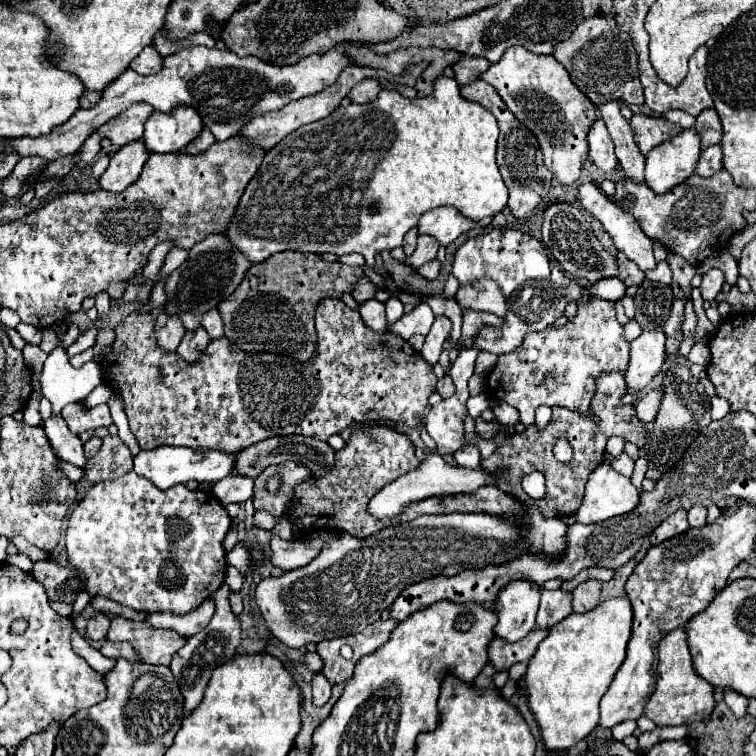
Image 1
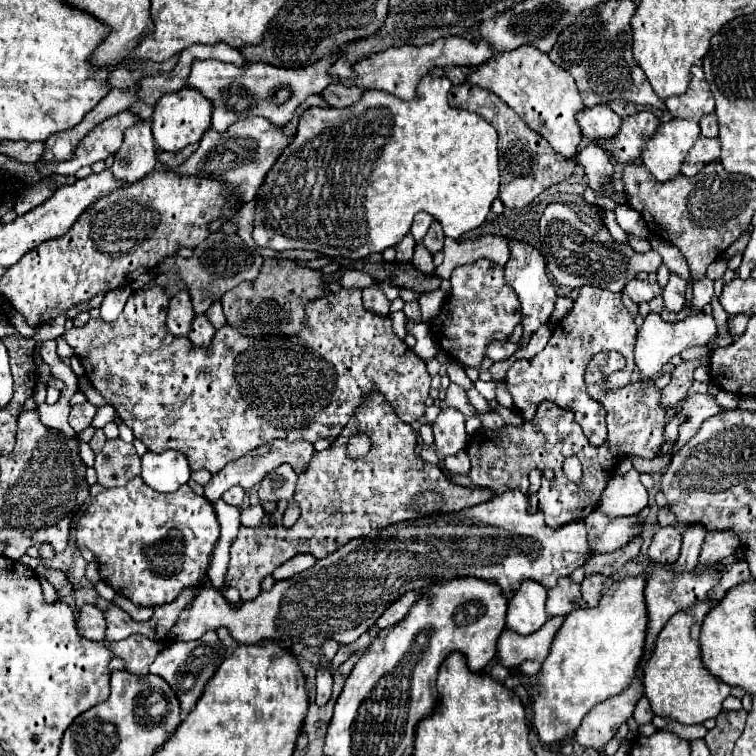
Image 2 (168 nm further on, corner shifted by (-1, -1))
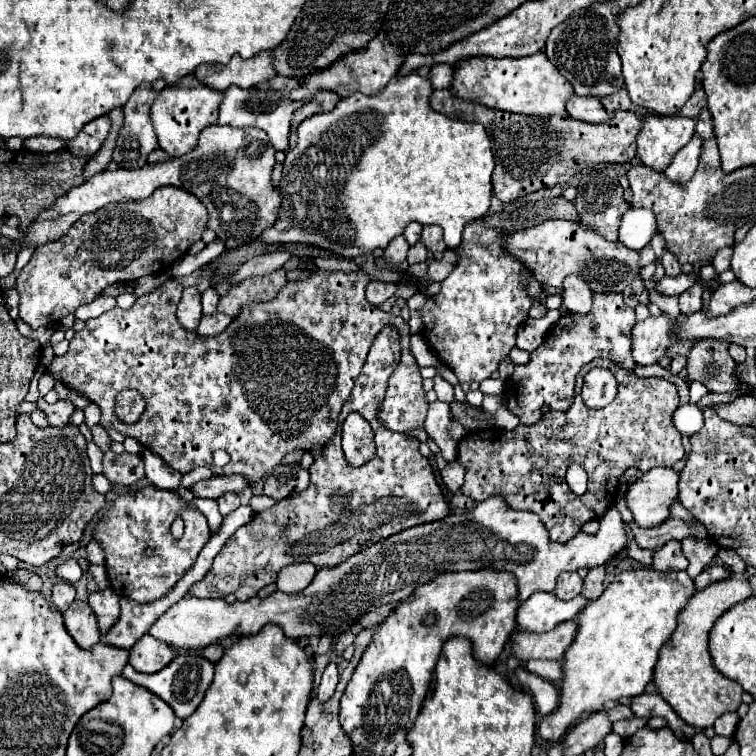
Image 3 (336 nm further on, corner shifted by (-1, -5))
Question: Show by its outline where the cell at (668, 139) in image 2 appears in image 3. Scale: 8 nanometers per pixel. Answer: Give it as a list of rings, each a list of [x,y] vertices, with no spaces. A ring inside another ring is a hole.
[[[656,114],[648,116],[636,138],[638,158],[648,168],[664,172],[670,166],[676,152],[684,148],[696,134],[694,126],[696,122],[692,118]]]

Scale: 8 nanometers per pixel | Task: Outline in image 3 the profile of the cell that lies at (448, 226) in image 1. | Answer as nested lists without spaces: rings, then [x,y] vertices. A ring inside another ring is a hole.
[[[412,222],[412,224],[408,224],[406,226],[406,230],[404,230],[404,238],[408,240],[408,244],[410,246],[414,246],[416,242],[420,242],[420,234],[422,234],[422,224],[418,224],[418,222]]]

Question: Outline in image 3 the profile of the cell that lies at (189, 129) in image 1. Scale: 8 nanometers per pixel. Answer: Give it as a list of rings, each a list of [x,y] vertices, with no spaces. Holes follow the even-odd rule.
[[[190,76],[182,78],[172,86],[166,86],[152,104],[152,124],[156,130],[158,146],[172,158],[178,158],[190,152],[198,144],[200,132],[206,126],[216,124],[220,102],[222,102],[222,92],[206,88],[204,84],[190,80]]]

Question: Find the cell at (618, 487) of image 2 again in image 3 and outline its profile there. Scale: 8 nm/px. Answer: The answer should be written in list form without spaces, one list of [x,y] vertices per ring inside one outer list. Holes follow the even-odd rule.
[[[666,466],[652,468],[634,484],[628,486],[626,506],[640,528],[662,524],[668,514],[668,506],[678,496],[678,472]]]

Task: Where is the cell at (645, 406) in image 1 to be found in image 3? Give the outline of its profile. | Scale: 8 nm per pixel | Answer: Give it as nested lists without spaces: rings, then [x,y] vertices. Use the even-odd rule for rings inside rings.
[[[700,340],[688,356],[686,372],[690,380],[700,380],[712,392],[736,392],[736,362],[728,354],[728,344],[718,340]]]

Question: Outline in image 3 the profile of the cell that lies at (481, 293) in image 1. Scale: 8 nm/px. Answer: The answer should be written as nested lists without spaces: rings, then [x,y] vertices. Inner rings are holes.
[[[478,220],[478,224],[468,224],[464,232],[464,240],[458,246],[460,260],[456,268],[450,272],[446,280],[442,280],[440,294],[430,296],[422,308],[424,340],[428,342],[432,352],[440,358],[440,362],[452,368],[452,372],[458,376],[460,382],[478,384],[490,378],[494,370],[498,370],[500,360],[504,360],[510,354],[510,350],[516,346],[516,332],[520,324],[528,318],[528,310],[532,306],[530,298],[520,286],[520,270],[524,268],[524,264],[512,260],[510,254],[502,254],[502,236],[504,232],[484,228],[482,220]]]

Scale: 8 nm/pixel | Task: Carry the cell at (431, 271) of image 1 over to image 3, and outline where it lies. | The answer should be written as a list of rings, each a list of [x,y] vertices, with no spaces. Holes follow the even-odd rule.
[[[422,242],[410,246],[410,250],[408,250],[408,264],[426,262],[426,258],[428,258],[428,250],[426,250],[426,246]]]

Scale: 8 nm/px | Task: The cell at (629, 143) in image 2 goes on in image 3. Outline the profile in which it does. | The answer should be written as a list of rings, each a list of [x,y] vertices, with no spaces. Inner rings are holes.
[[[434,90],[430,98],[430,106],[456,120],[466,122],[480,122],[490,140],[494,150],[494,174],[492,186],[494,196],[508,204],[542,188],[554,188],[562,182],[568,182],[572,174],[580,174],[584,168],[596,166],[598,162],[618,162],[626,164],[636,156],[636,136],[642,128],[642,118],[636,112],[618,110],[612,120],[604,126],[582,124],[578,120],[538,120],[532,116],[518,116],[502,110],[490,110],[484,104],[460,100],[450,90]]]

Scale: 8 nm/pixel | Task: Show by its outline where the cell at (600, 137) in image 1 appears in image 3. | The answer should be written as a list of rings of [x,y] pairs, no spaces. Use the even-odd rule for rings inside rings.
[[[572,96],[570,102],[566,104],[566,110],[570,118],[580,120],[580,122],[590,122],[590,124],[606,124],[610,120],[610,114],[604,110],[598,98],[594,96]]]

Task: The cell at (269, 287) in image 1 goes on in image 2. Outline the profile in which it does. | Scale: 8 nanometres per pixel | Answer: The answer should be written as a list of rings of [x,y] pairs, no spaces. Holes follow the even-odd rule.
[[[266,260],[256,280],[242,282],[238,288],[226,292],[220,302],[228,324],[238,328],[244,336],[294,334],[304,324],[304,304],[328,292],[322,284],[320,270],[302,268],[292,260]]]

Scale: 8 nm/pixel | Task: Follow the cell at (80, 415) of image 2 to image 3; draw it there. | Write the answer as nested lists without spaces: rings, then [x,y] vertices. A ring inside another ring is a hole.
[[[42,398],[38,400],[38,406],[42,408],[42,412],[48,416],[48,422],[50,426],[58,426],[58,428],[64,428],[70,424],[70,418],[74,414],[74,404],[68,402],[68,400],[58,400],[56,404],[46,404]]]

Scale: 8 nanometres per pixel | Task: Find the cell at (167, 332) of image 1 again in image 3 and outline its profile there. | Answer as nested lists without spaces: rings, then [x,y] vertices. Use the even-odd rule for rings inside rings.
[[[184,288],[182,298],[178,302],[178,322],[184,330],[194,332],[198,326],[198,320],[202,318],[202,310],[200,310],[200,292],[196,288]]]

